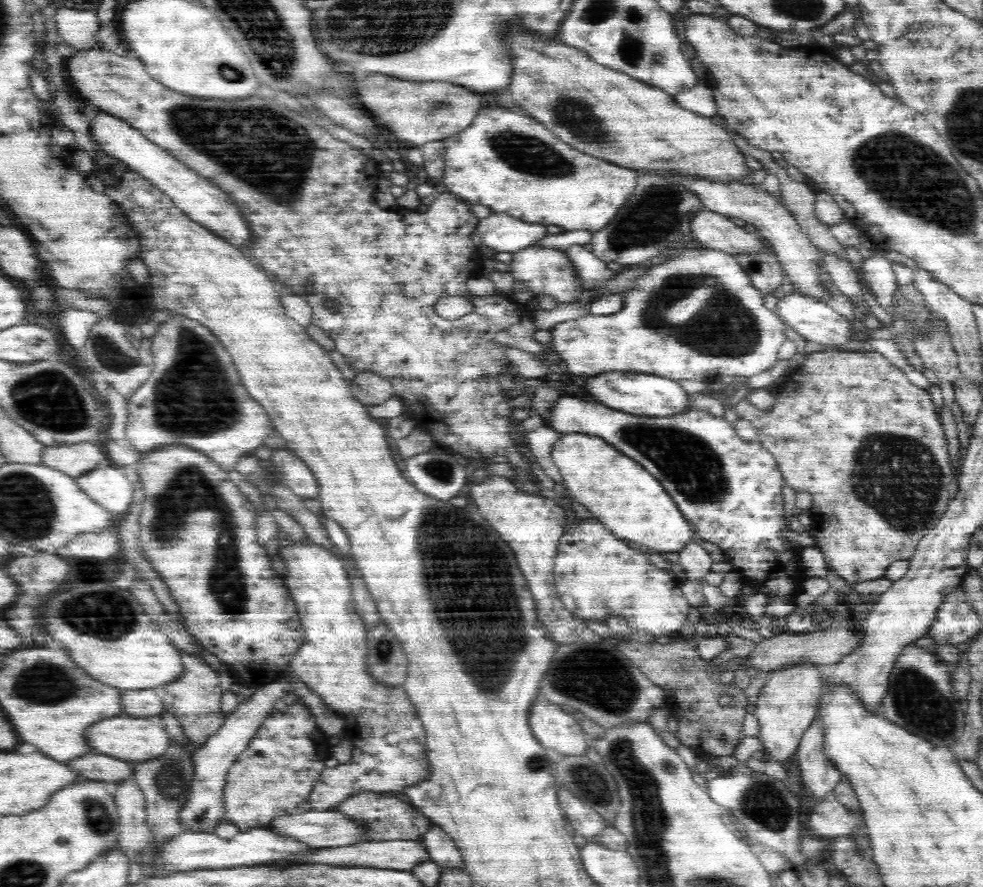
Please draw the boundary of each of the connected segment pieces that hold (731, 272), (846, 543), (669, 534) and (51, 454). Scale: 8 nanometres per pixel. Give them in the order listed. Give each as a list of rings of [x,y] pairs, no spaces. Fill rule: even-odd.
[[[690,249],[685,253],[678,254],[673,260],[665,263],[658,263],[652,266],[646,274],[638,276],[634,286],[629,291],[626,291],[626,296],[623,298],[623,307],[614,314],[607,315],[592,315],[577,318],[576,320],[561,322],[555,324],[546,332],[547,344],[550,350],[558,353],[562,362],[567,364],[568,372],[580,376],[594,376],[596,373],[610,372],[646,372],[656,376],[663,376],[672,380],[698,380],[705,382],[716,381],[721,376],[756,376],[764,370],[768,370],[776,362],[778,352],[784,342],[788,341],[788,336],[784,331],[783,320],[775,314],[771,309],[764,306],[763,294],[754,288],[750,281],[750,277],[746,275],[742,266],[738,263],[734,254],[714,249]]]
[[[828,350],[824,352],[814,352],[807,354],[803,365],[787,375],[787,378],[781,382],[781,387],[776,392],[775,403],[770,410],[761,410],[754,407],[748,401],[740,400],[734,406],[739,418],[743,418],[752,423],[757,432],[757,442],[764,445],[768,452],[772,452],[777,460],[778,470],[785,477],[786,487],[792,490],[810,492],[813,498],[812,511],[813,524],[810,532],[816,540],[815,546],[818,547],[827,566],[834,572],[844,578],[848,583],[866,582],[884,577],[890,564],[896,560],[909,560],[918,548],[919,540],[922,540],[930,531],[940,517],[946,512],[950,499],[948,492],[949,484],[953,480],[950,461],[948,460],[948,441],[944,436],[940,418],[936,414],[936,408],[930,400],[928,391],[916,388],[910,384],[906,374],[898,370],[896,365],[892,365],[881,353],[873,350],[869,352],[840,352],[838,350]]]
[[[582,433],[563,434],[553,444],[551,457],[569,494],[618,538],[644,544],[658,553],[680,552],[692,540],[690,523],[662,484],[658,484],[638,462],[606,444],[606,440]]]
[[[92,442],[73,445],[45,445],[41,462],[48,464],[50,468],[65,472],[71,477],[77,477],[78,472],[81,475],[98,466],[104,466],[104,464],[108,466],[108,458],[104,456],[104,450]]]

